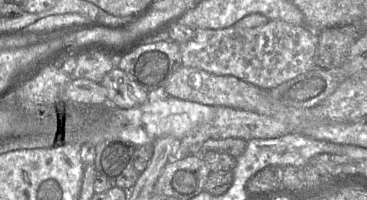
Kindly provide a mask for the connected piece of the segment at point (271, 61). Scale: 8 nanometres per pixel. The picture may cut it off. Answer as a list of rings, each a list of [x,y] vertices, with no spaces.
[[[268,20],[254,28],[232,25],[220,29],[195,29],[195,36],[181,46],[182,65],[216,75],[231,75],[263,89],[274,88],[310,71],[318,44],[318,32],[306,25]]]

